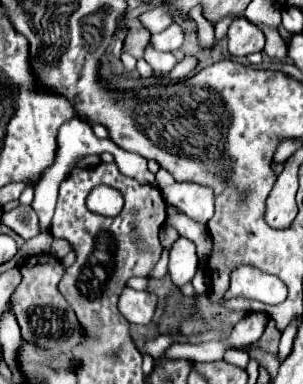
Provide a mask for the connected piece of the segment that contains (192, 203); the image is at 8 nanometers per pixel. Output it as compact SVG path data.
M175 182L171 186L165 186L161 192L165 202L173 204L189 218L207 222L213 216L215 196L209 186L201 186L193 182Z

